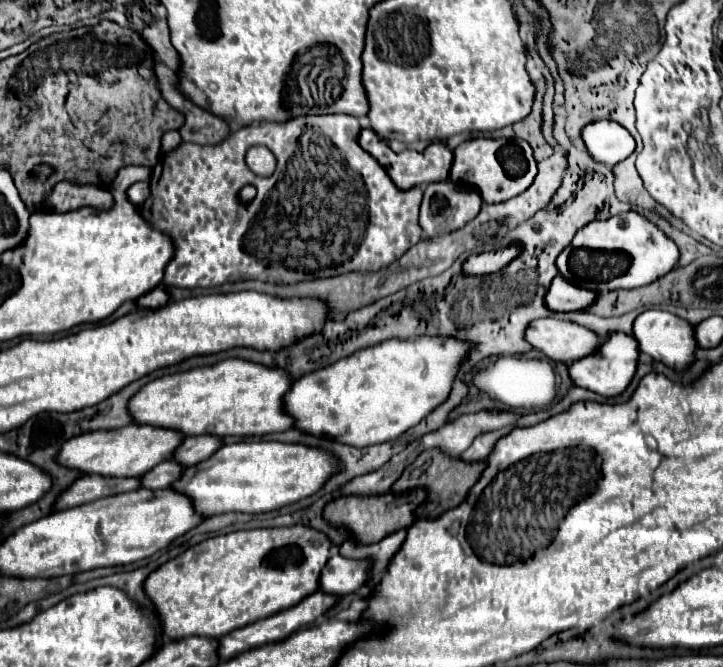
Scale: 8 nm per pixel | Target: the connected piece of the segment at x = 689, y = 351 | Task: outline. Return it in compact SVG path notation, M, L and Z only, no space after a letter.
M647 310L647 312L639 314L635 318L635 324L633 324L633 336L639 342L641 352L649 354L657 362L663 362L663 364L671 366L677 372L689 368L689 364L695 360L697 344L695 344L695 336L693 336L693 326L689 322L677 318L671 312Z

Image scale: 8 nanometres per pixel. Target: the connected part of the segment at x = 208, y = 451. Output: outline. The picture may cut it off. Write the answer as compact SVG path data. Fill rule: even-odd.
M207 434L191 436L191 438L187 436L185 440L181 440L181 446L175 448L173 460L181 466L193 466L207 460L207 456L211 456L219 446L221 442L215 436L207 436Z

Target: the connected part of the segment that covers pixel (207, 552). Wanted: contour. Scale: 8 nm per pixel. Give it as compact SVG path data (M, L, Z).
M295 524L289 528L237 530L225 536L209 538L169 560L145 580L145 590L161 616L163 632L169 640L179 640L187 636L223 638L237 628L287 610L299 604L299 600L303 600L305 596L317 592L319 572L329 560L331 546L331 540L323 532L303 524Z

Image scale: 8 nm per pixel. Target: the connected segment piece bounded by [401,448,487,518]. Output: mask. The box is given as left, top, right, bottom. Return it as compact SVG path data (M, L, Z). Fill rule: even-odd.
M429 448L425 452L421 452L417 456L417 460L413 464L409 464L403 472L401 478L409 478L409 488L427 488L429 490L429 498L425 502L425 512L429 518L437 518L443 512L455 508L457 504L461 504L467 496L467 492L471 490L471 486L479 480L483 468L487 466L487 460L479 460L479 462L465 462L461 458L453 458L447 456L441 448Z

